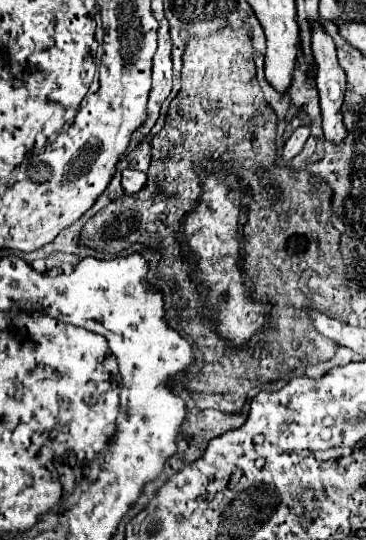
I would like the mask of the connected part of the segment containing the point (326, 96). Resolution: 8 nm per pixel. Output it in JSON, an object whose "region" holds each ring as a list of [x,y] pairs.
{"region":[[[315,23],[315,27],[311,29],[311,49],[313,49],[313,61],[315,61],[315,85],[319,89],[319,99],[321,99],[323,131],[329,141],[341,143],[347,137],[347,129],[341,117],[341,105],[343,105],[343,95],[345,95],[345,71],[339,67],[337,55],[335,55],[335,43],[327,35],[321,23]]]}

